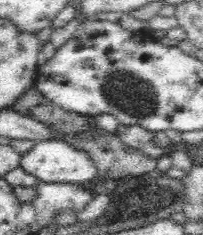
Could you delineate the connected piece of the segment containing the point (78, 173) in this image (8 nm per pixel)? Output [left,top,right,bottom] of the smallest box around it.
[20,139,96,185]

